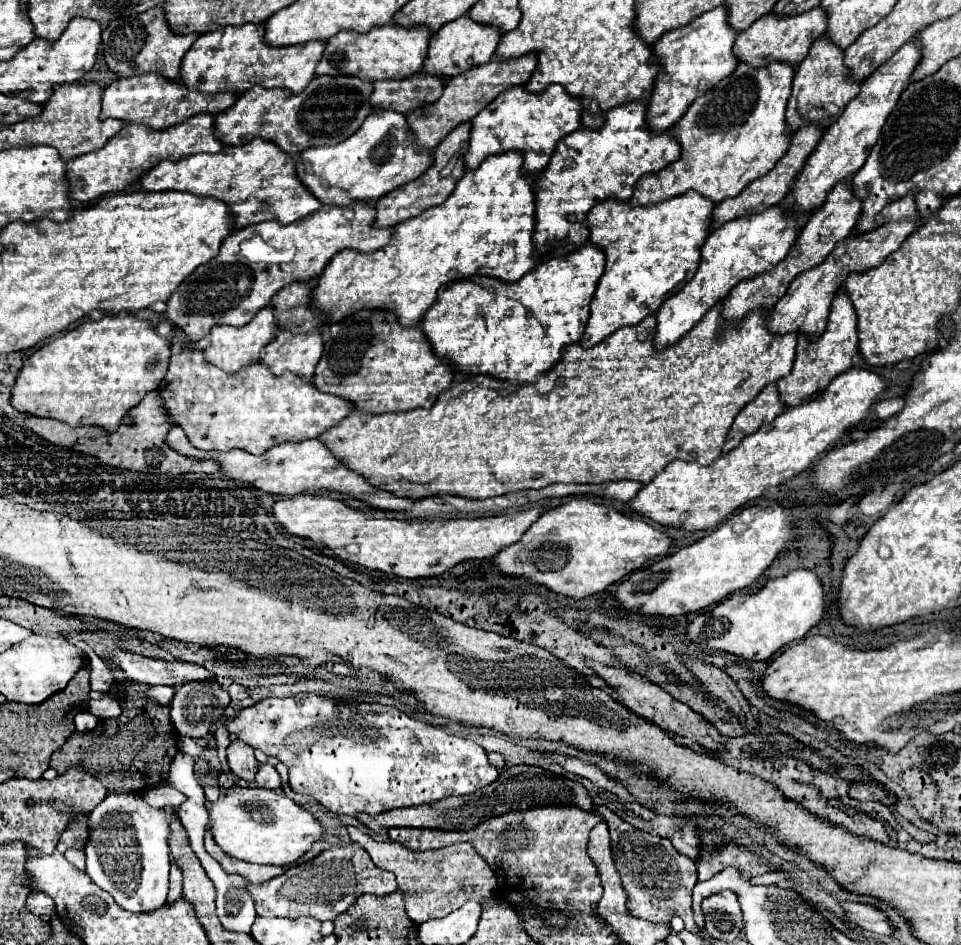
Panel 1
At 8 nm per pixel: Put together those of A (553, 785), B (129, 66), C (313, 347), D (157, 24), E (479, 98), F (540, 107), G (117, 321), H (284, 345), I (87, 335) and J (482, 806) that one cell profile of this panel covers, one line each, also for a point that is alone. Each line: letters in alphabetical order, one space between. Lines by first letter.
A J
B D
C H
E
F
G I

